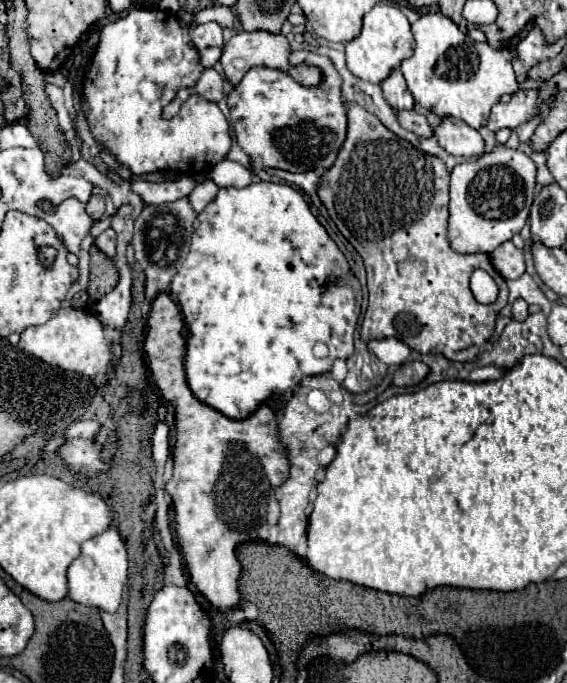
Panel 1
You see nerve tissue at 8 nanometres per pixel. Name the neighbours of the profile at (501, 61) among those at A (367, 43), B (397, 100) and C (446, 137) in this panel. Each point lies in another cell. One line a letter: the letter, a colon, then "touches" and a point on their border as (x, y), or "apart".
A: touches (414, 45)
B: touches (407, 86)
C: touches (462, 120)

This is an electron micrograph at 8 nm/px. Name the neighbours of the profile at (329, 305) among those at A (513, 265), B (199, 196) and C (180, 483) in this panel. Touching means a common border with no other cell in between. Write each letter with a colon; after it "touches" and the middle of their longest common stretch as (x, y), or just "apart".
A: apart
B: touches (210, 201)
C: touches (185, 372)

